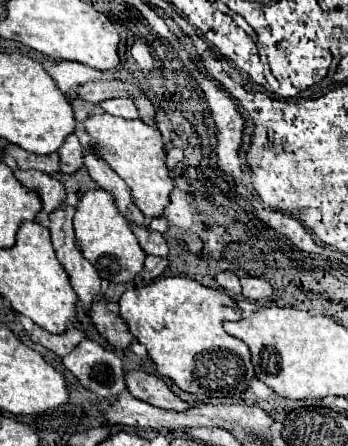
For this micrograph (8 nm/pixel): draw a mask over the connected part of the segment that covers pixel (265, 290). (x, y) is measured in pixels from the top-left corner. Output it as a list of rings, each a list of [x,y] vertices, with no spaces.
[[[245,276],[241,278],[241,286],[243,286],[243,296],[249,300],[267,300],[273,294],[271,284],[263,278]]]

